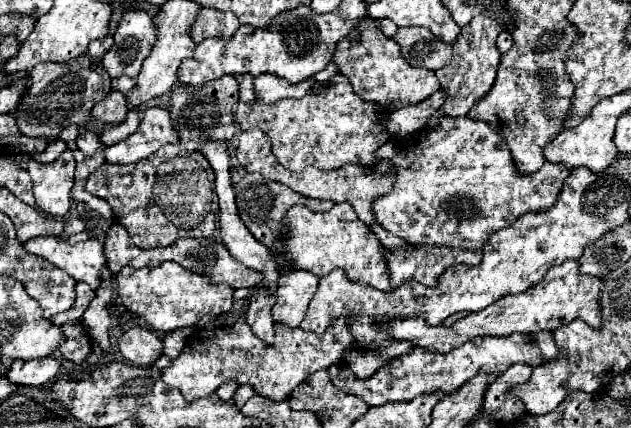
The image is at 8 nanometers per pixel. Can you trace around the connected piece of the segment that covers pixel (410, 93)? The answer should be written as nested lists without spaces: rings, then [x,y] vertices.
[[[366,16],[366,20],[362,20],[362,24],[354,28],[354,32],[350,32],[350,36],[344,36],[342,44],[338,44],[338,48],[334,50],[332,62],[338,66],[340,74],[350,80],[354,92],[362,100],[376,102],[386,112],[394,112],[404,106],[416,106],[430,98],[436,90],[440,90],[436,74],[406,64],[400,54],[400,46],[392,38],[386,38],[370,16]]]

